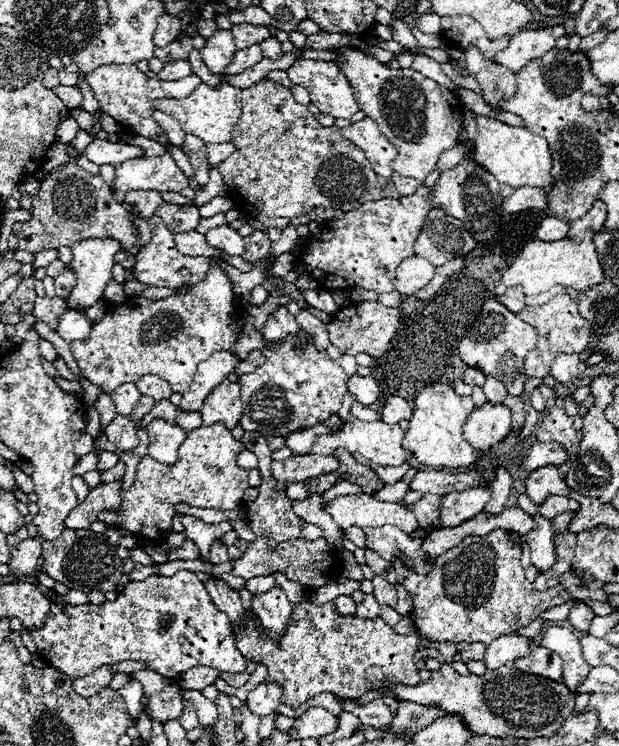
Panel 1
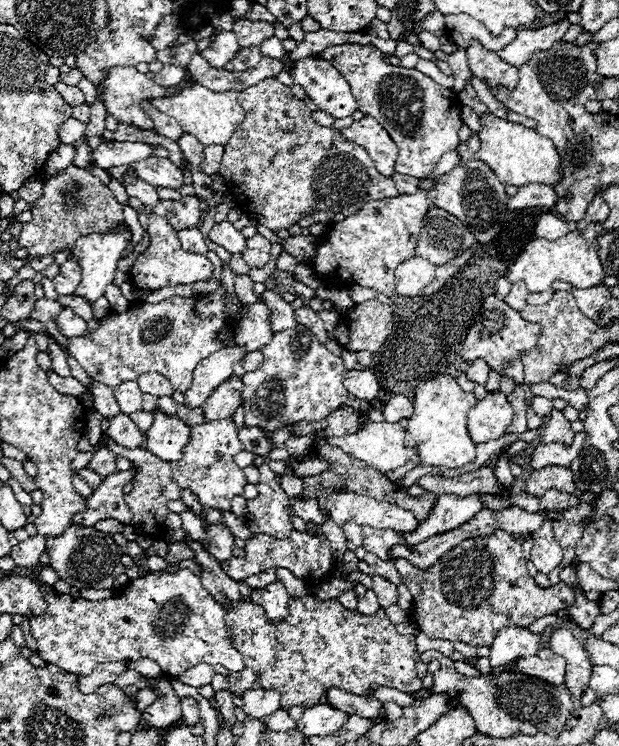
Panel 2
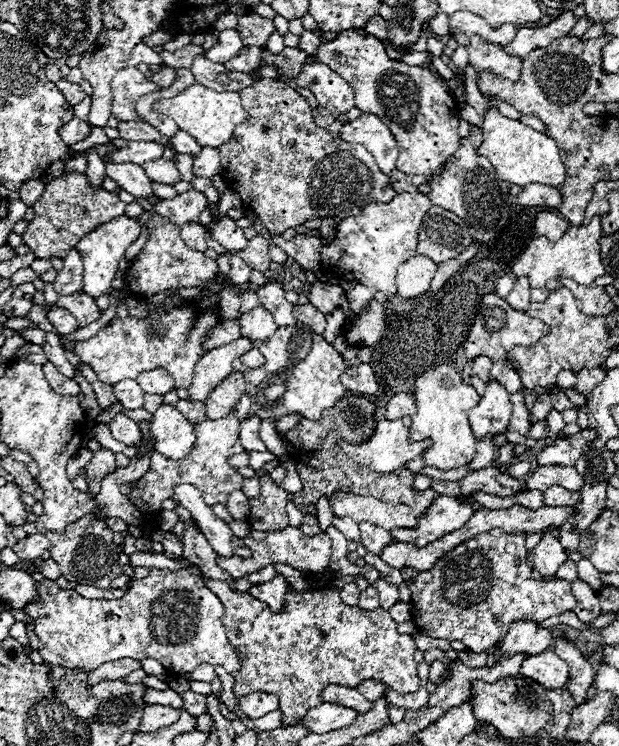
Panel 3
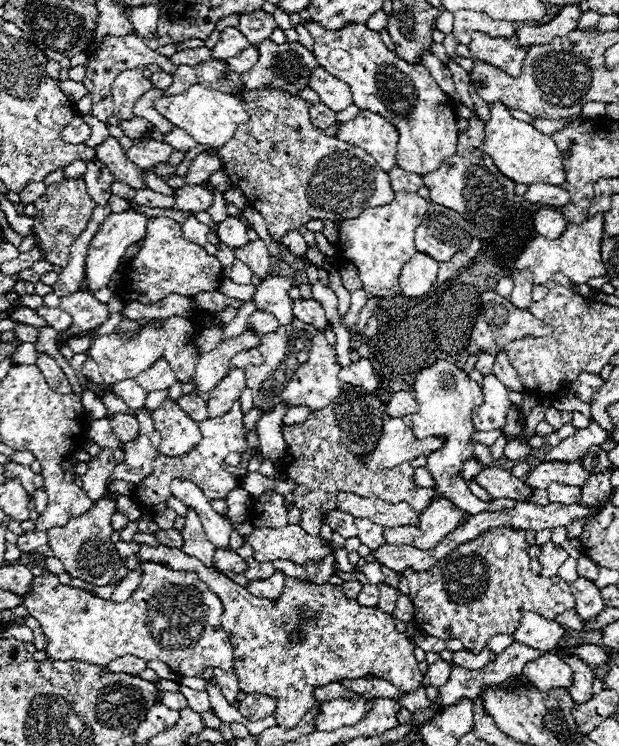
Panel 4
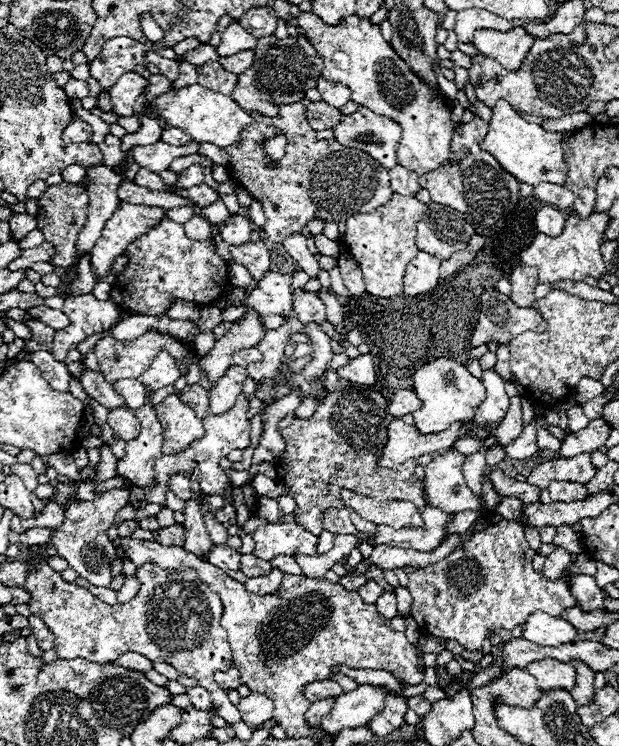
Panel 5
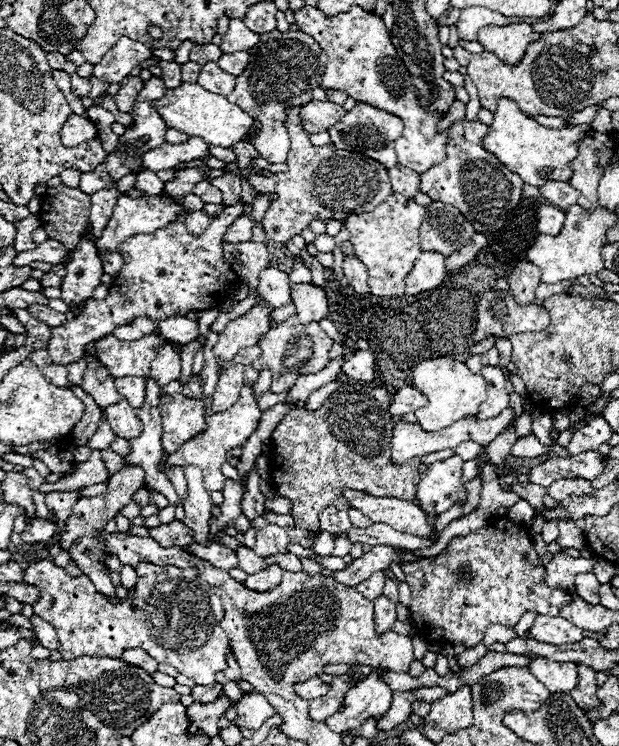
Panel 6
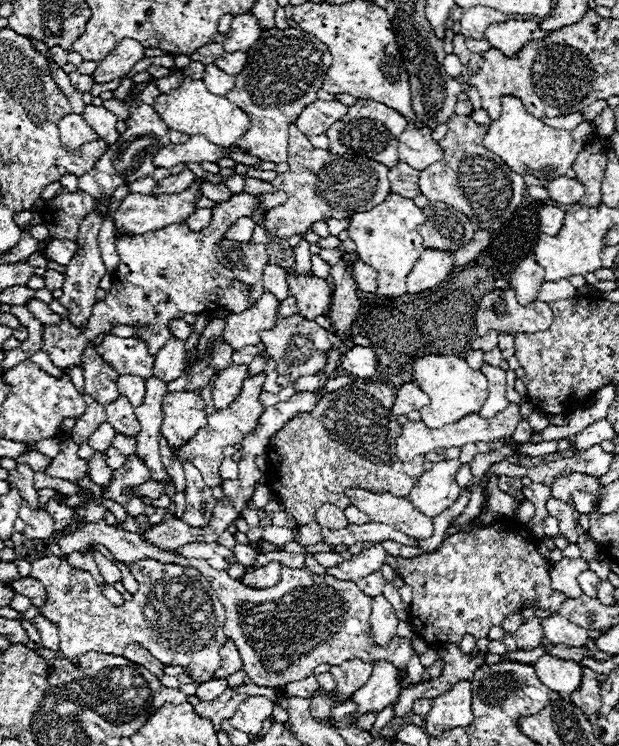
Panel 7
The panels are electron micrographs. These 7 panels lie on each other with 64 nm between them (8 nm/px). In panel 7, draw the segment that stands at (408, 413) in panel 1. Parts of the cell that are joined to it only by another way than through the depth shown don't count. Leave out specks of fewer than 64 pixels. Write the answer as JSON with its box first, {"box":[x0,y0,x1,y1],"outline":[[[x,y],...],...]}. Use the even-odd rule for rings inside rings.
{"box":[392,384,430,416],"outline":[[[404,384],[396,392],[396,400],[394,400],[394,406],[392,406],[392,414],[396,414],[396,416],[408,414],[408,412],[420,410],[422,406],[428,406],[428,404],[430,404],[430,396],[426,396],[414,384]]]}

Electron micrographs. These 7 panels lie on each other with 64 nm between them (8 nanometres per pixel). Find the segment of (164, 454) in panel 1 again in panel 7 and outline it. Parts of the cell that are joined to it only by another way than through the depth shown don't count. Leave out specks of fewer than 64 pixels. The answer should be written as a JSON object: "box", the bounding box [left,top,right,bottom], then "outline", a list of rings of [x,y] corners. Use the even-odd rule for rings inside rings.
{"box":[162,392,206,448],"outline":[[[168,392],[162,400],[162,436],[170,448],[180,448],[206,426],[204,400],[196,392]]]}

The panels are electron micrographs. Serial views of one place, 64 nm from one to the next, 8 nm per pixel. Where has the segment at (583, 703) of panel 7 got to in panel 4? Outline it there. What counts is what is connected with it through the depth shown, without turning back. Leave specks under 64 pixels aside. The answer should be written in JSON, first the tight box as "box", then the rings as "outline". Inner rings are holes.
{"box":[560,654,596,702],"outline":[[[562,654],[560,656],[574,672],[572,676],[572,686],[568,688],[570,696],[574,698],[574,702],[586,702],[586,698],[592,698],[592,682],[596,678],[594,670],[584,662],[580,660],[578,656],[574,654]]]}

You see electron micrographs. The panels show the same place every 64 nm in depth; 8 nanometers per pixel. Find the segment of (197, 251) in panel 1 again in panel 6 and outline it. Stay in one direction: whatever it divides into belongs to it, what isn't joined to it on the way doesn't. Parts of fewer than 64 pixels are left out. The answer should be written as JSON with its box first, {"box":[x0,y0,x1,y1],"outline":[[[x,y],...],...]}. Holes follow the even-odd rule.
{"box":[184,210,212,236],"outline":[[[196,210],[196,212],[190,212],[190,214],[188,214],[184,226],[186,226],[188,234],[192,234],[192,236],[200,236],[200,234],[210,226],[210,222],[212,222],[212,220],[210,220],[204,212]]]}

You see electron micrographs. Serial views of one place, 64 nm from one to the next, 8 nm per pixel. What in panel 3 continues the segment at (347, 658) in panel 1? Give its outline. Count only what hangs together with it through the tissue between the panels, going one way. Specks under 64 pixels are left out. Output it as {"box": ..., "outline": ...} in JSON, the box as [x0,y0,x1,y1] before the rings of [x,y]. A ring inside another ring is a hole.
{"box":[206,582,420,724],"outline":[[[206,582],[206,586],[224,602],[226,614],[222,624],[230,634],[234,650],[242,658],[242,670],[232,673],[234,676],[234,694],[246,696],[248,692],[274,692],[280,696],[280,710],[286,724],[294,724],[306,714],[306,710],[322,704],[322,690],[328,684],[342,684],[346,688],[358,688],[362,680],[378,680],[398,692],[416,692],[420,690],[420,678],[414,662],[416,644],[410,634],[398,634],[396,622],[382,608],[366,612],[358,606],[346,606],[340,600],[338,590],[306,590],[306,592],[288,592],[284,608],[280,614],[272,614],[264,602],[258,602],[248,592],[232,592],[226,582]]]}

